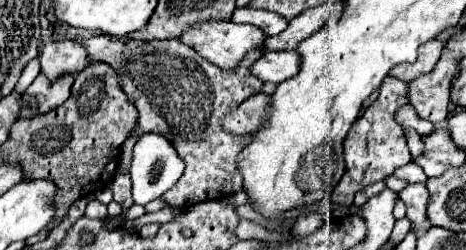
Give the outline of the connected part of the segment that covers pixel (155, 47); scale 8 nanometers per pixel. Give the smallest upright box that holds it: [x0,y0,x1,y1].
[84,34,264,208]

